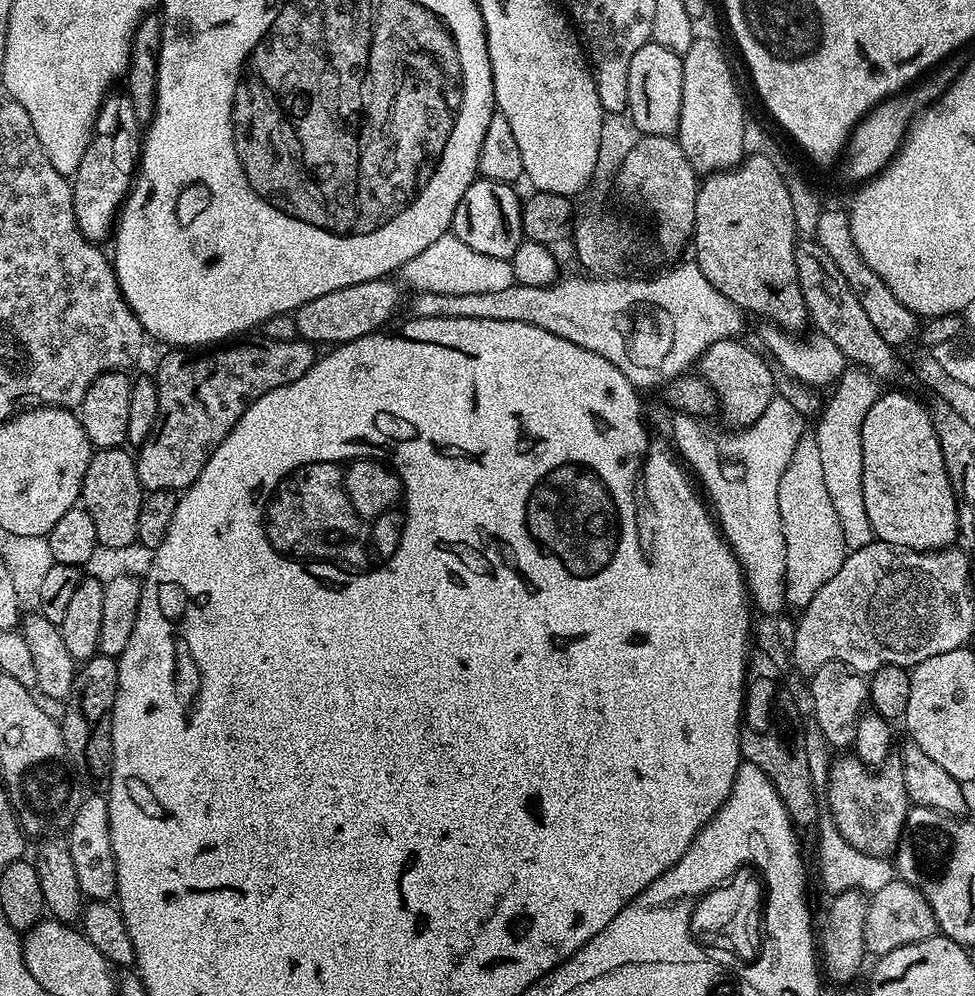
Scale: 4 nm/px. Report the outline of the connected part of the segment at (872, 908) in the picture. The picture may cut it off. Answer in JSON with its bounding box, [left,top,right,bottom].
[864,879,937,958]

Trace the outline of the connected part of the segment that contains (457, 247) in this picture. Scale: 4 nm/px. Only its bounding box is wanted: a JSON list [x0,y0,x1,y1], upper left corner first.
[403,234,516,294]

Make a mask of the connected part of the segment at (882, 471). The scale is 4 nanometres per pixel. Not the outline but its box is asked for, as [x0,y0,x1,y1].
[862,392,958,552]

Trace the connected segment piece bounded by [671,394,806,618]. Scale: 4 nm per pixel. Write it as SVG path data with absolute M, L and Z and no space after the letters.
M779 394L772 397L770 406L766 406L766 410L762 410L762 414L758 417L753 424L748 425L747 428L739 430L728 430L732 432L711 432L707 428L703 419L695 416L688 416L685 414L673 415L672 420L672 440L671 443L674 445L675 451L678 453L679 459L683 461L685 465L693 473L694 471L700 475L699 483L704 483L703 491L708 491L707 499L710 501L711 507L714 509L715 519L718 521L718 527L724 537L727 540L728 545L732 547L732 552L736 556L736 560L740 564L740 569L744 572L744 578L746 581L746 587L751 600L751 603L755 605L757 609L760 608L768 615L768 618L775 617L777 614L785 611L786 605L784 601L784 579L786 578L786 543L782 534L782 517L778 510L778 486L782 479L782 474L786 471L786 466L790 463L791 454L794 452L794 448L798 443L798 438L806 431L806 417L801 414L798 410L794 410L794 406L790 406L790 402L786 402L786 398Z

